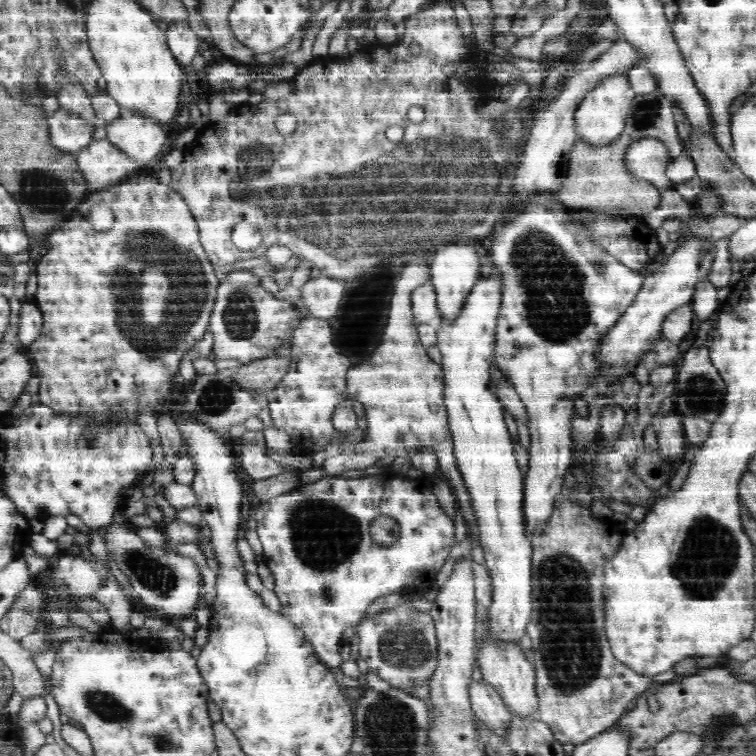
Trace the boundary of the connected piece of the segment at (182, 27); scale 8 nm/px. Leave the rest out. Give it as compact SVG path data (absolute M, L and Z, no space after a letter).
M186 21L170 24L165 38L169 49L175 55L175 59L182 66L191 64L194 56L199 53L200 41Z

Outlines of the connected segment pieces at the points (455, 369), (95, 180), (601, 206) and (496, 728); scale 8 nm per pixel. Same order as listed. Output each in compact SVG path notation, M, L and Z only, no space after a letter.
M484 273L482 278L470 290L468 298L464 300L464 306L460 308L460 314L456 314L454 322L442 324L438 328L437 345L442 350L441 367L444 371L444 400L446 400L447 419L450 422L451 438L453 439L453 454L457 459L457 466L461 478L468 491L469 502L476 514L478 535L483 547L485 565L492 580L491 605L487 608L487 618L490 618L491 630L495 638L503 642L520 642L527 632L532 614L531 595L532 585L532 556L533 546L531 539L527 537L527 520L524 519L524 480L520 474L517 459L514 456L514 440L506 428L506 422L502 418L502 406L494 398L494 394L488 390L488 368L494 360L494 334L497 334L497 320L500 310L500 278L488 278Z
M107 138L93 140L86 148L77 151L75 157L80 173L90 188L106 188L110 184L122 182L126 176L138 170L136 161Z
M626 133L608 146L590 146L578 137L578 142L568 154L569 165L564 184L556 192L556 198L570 208L592 208L596 212L620 212L638 214L653 211L660 202L661 192L647 180L636 178L624 165L628 146L634 140Z
M472 682L470 684L469 701L475 716L486 728L498 735L510 730L512 716L501 696L488 683Z

